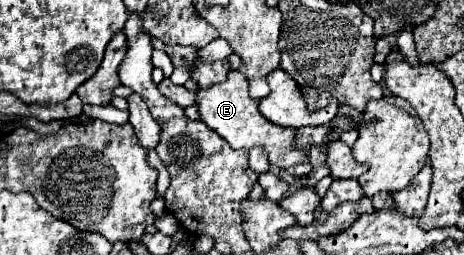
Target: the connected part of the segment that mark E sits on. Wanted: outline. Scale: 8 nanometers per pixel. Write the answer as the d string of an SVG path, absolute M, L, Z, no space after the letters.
M231 71L225 83L213 85L209 89L197 89L197 93L199 93L197 107L201 111L201 121L207 123L215 133L219 133L233 149L251 149L255 145L263 145L269 153L271 165L283 169L297 165L309 157L309 147L307 149L295 147L297 129L273 125L261 115L259 101L249 95L249 81L241 71Z

